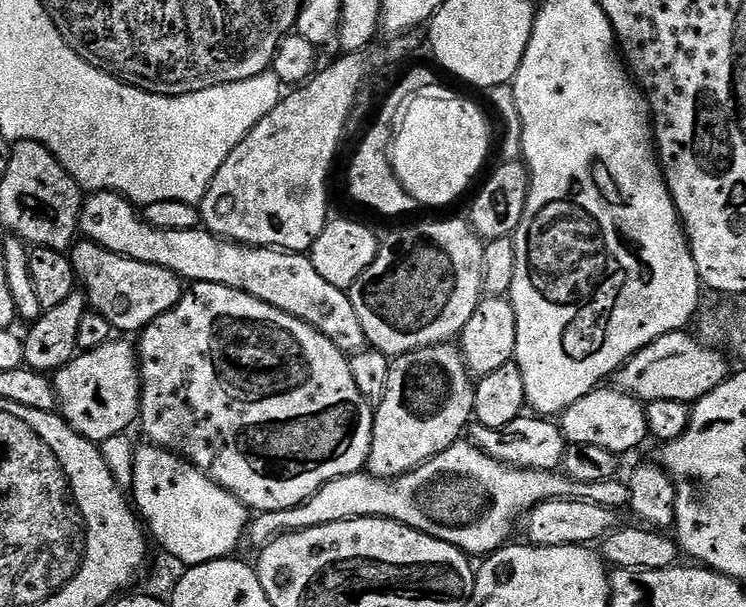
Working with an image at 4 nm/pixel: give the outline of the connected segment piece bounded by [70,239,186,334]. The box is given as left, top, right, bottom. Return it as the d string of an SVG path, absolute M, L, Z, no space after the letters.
M81 239L73 243L70 259L91 311L101 315L120 334L143 332L145 326L154 322L154 318L174 307L186 291L178 274L162 266L150 266L129 256L119 256L92 240Z

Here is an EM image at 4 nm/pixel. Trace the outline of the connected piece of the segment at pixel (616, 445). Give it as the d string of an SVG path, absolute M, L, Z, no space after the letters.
M615 386L597 387L586 398L578 398L574 406L570 406L559 417L560 429L569 445L602 446L602 450L610 450L617 454L632 452L645 439L649 439L648 414L645 405L635 396L620 391Z

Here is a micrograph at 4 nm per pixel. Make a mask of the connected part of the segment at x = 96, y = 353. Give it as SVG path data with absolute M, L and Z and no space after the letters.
M113 338L107 344L98 346L90 352L80 352L65 368L55 373L56 399L59 415L67 420L69 426L79 436L87 440L99 442L106 438L123 436L128 427L137 423L140 415L140 365L135 347L127 344L127 339Z

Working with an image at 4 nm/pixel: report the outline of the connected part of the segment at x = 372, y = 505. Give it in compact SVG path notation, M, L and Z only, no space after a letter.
M457 442L422 466L403 472L393 480L379 480L377 476L369 476L367 471L334 478L298 506L259 513L246 529L246 540L254 549L261 550L282 532L301 532L330 522L382 516L453 544L469 557L484 558L499 552L513 539L516 523L519 520L521 523L533 508L547 500L572 497L620 510L623 504L625 507L631 501L632 490L620 478L578 484L560 470L535 472L529 468L512 468L490 458L490 454L471 442Z

